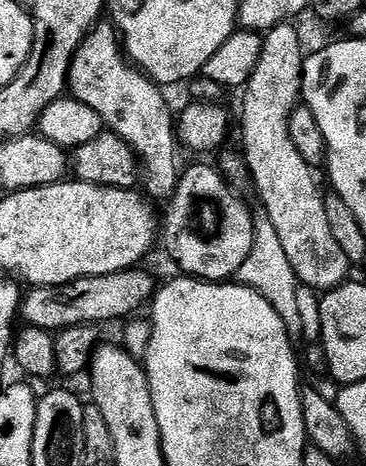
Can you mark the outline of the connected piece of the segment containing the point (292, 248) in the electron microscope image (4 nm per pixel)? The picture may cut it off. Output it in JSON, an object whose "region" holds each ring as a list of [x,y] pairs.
{"region":[[[291,22],[278,25],[270,29],[264,35],[262,45],[262,57],[258,57],[258,69],[250,77],[247,87],[243,88],[244,112],[240,119],[244,122],[244,151],[242,158],[248,164],[248,173],[251,182],[255,185],[256,191],[260,194],[259,202],[266,209],[270,221],[274,221],[274,229],[278,229],[278,237],[286,248],[286,257],[290,265],[294,265],[296,278],[300,280],[305,288],[313,287],[319,293],[327,293],[334,287],[349,278],[348,270],[350,264],[345,253],[342,253],[341,246],[334,241],[330,233],[329,222],[326,219],[326,210],[323,205],[324,195],[316,184],[314,168],[306,165],[294,149],[294,141],[290,141],[290,117],[292,111],[298,106],[302,99],[304,89],[304,60],[306,50],[300,44],[300,35],[292,28]]]}

